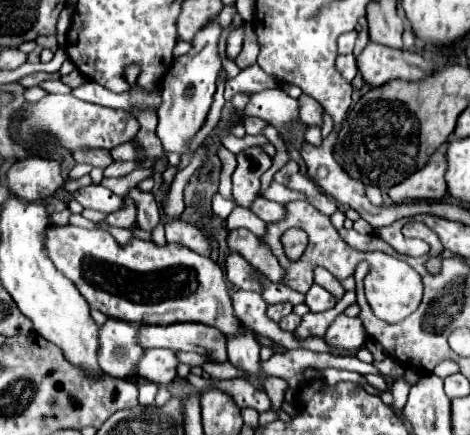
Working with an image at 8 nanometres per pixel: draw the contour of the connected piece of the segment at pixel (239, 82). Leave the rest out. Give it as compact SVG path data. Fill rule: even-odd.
M254 63L254 65L250 65L250 67L242 69L234 79L230 79L230 81L226 83L224 99L230 101L230 99L232 99L236 93L240 93L240 91L260 93L260 91L264 91L264 89L280 89L280 83L278 83L274 77L266 75L266 73L258 67L258 63Z

